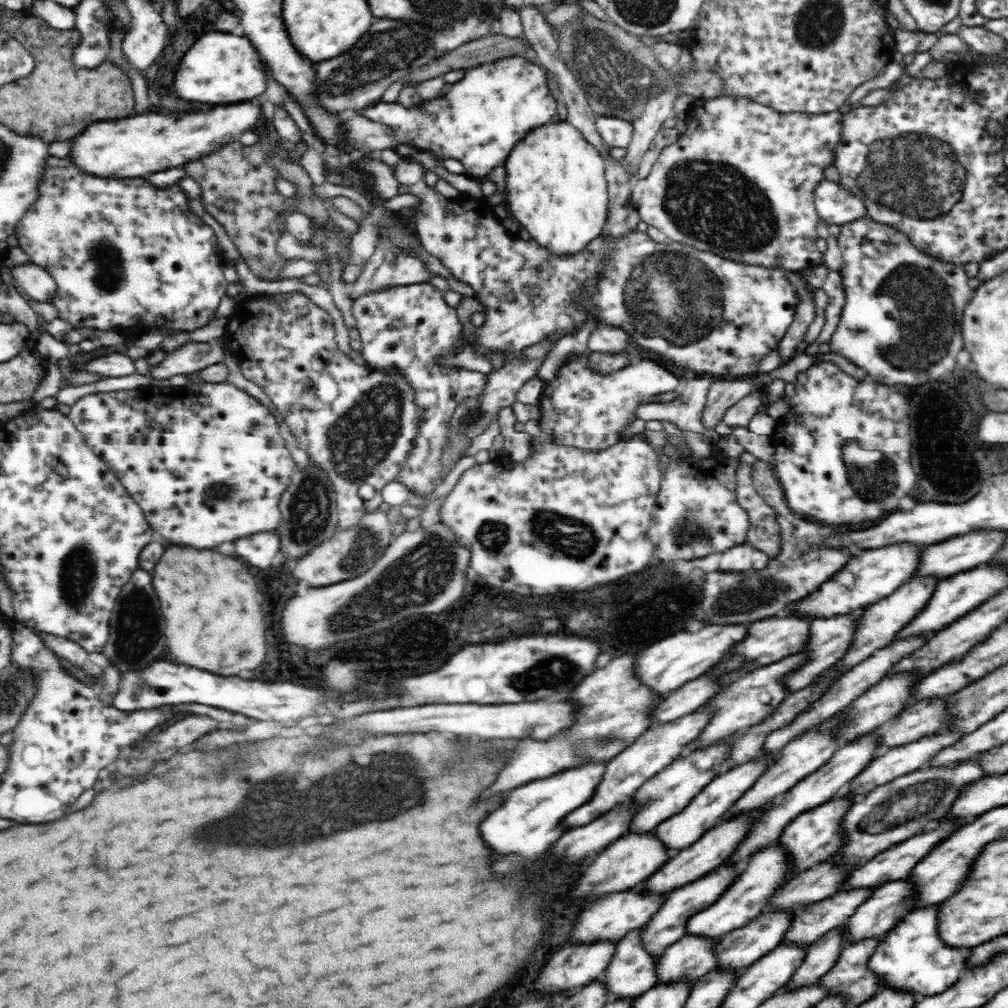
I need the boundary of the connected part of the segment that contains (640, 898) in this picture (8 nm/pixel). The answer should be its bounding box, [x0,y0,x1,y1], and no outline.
[572,886,667,942]

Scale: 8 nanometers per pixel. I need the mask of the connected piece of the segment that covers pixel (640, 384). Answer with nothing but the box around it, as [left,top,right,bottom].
[535,354,686,452]

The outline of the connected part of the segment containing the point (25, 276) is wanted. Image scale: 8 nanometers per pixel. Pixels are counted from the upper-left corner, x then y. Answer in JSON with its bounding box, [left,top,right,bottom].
[10,262,57,302]

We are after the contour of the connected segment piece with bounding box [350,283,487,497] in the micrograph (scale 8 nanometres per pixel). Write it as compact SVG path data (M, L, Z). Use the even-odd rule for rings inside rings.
M413 283L405 286L394 286L394 287L385 287L380 288L376 291L371 291L365 293L364 295L359 295L358 298L351 298L350 309L352 309L352 315L354 315L354 321L356 321L355 328L359 330L360 335L360 348L359 351L366 362L365 366L369 367L369 370L372 371L380 371L382 373L386 373L389 375L399 375L403 376L410 385L414 388L415 391L415 403L419 409L419 433L416 436L414 442L414 448L410 451L407 456L407 461L404 462L404 466L400 469L398 476L394 481L400 482L400 484L404 485L408 492L410 492L410 496L419 496L426 497L430 496L438 485L444 482L444 479L448 476L449 472L452 470L452 466L446 466L443 464L443 448L445 444L449 441L449 428L450 421L454 412L454 409L465 400L468 399L479 399L485 391L487 385L487 375L484 375L478 371L467 370L464 367L460 367L458 371L455 371L455 366L447 366L443 364L439 364L436 360L439 357L456 357L460 352L463 351L464 337L462 337L462 324L458 320L458 316L456 315L456 309L453 306L450 306L446 299L444 298L444 292L438 290L438 288L434 287L431 283Z

